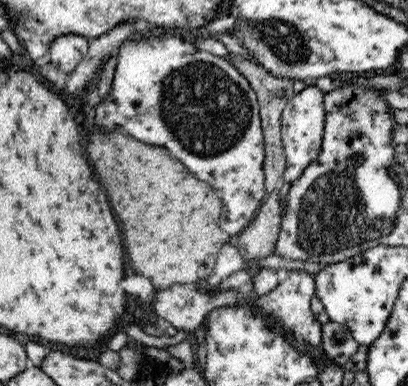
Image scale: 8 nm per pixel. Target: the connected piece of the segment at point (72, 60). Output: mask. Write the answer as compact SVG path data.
M67 34L57 37L47 52L52 65L64 76L73 71L87 55L88 45L86 37Z

